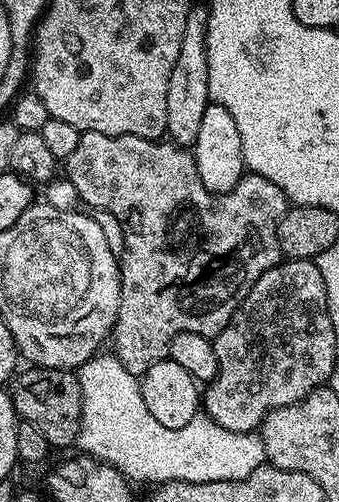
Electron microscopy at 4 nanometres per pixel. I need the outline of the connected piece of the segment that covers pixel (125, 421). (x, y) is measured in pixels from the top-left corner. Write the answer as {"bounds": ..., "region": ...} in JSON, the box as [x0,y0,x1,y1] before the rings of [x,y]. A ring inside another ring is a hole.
{"bounds":[76,352,266,483],"region":[[[98,352],[81,364],[80,369],[76,370],[76,374],[79,391],[83,399],[81,430],[77,436],[80,452],[96,457],[97,460],[105,462],[106,465],[113,465],[119,472],[125,474],[130,482],[194,481],[195,483],[207,483],[208,481],[238,481],[251,475],[251,471],[266,464],[265,448],[256,432],[227,431],[227,427],[219,427],[219,423],[215,423],[207,415],[199,415],[195,419],[191,419],[191,423],[187,423],[187,427],[179,427],[178,429],[163,427],[163,423],[157,422],[151,416],[151,411],[147,411],[147,403],[143,403],[138,374],[127,371],[127,367],[123,367],[123,363],[119,363],[119,359],[112,352]]]}

